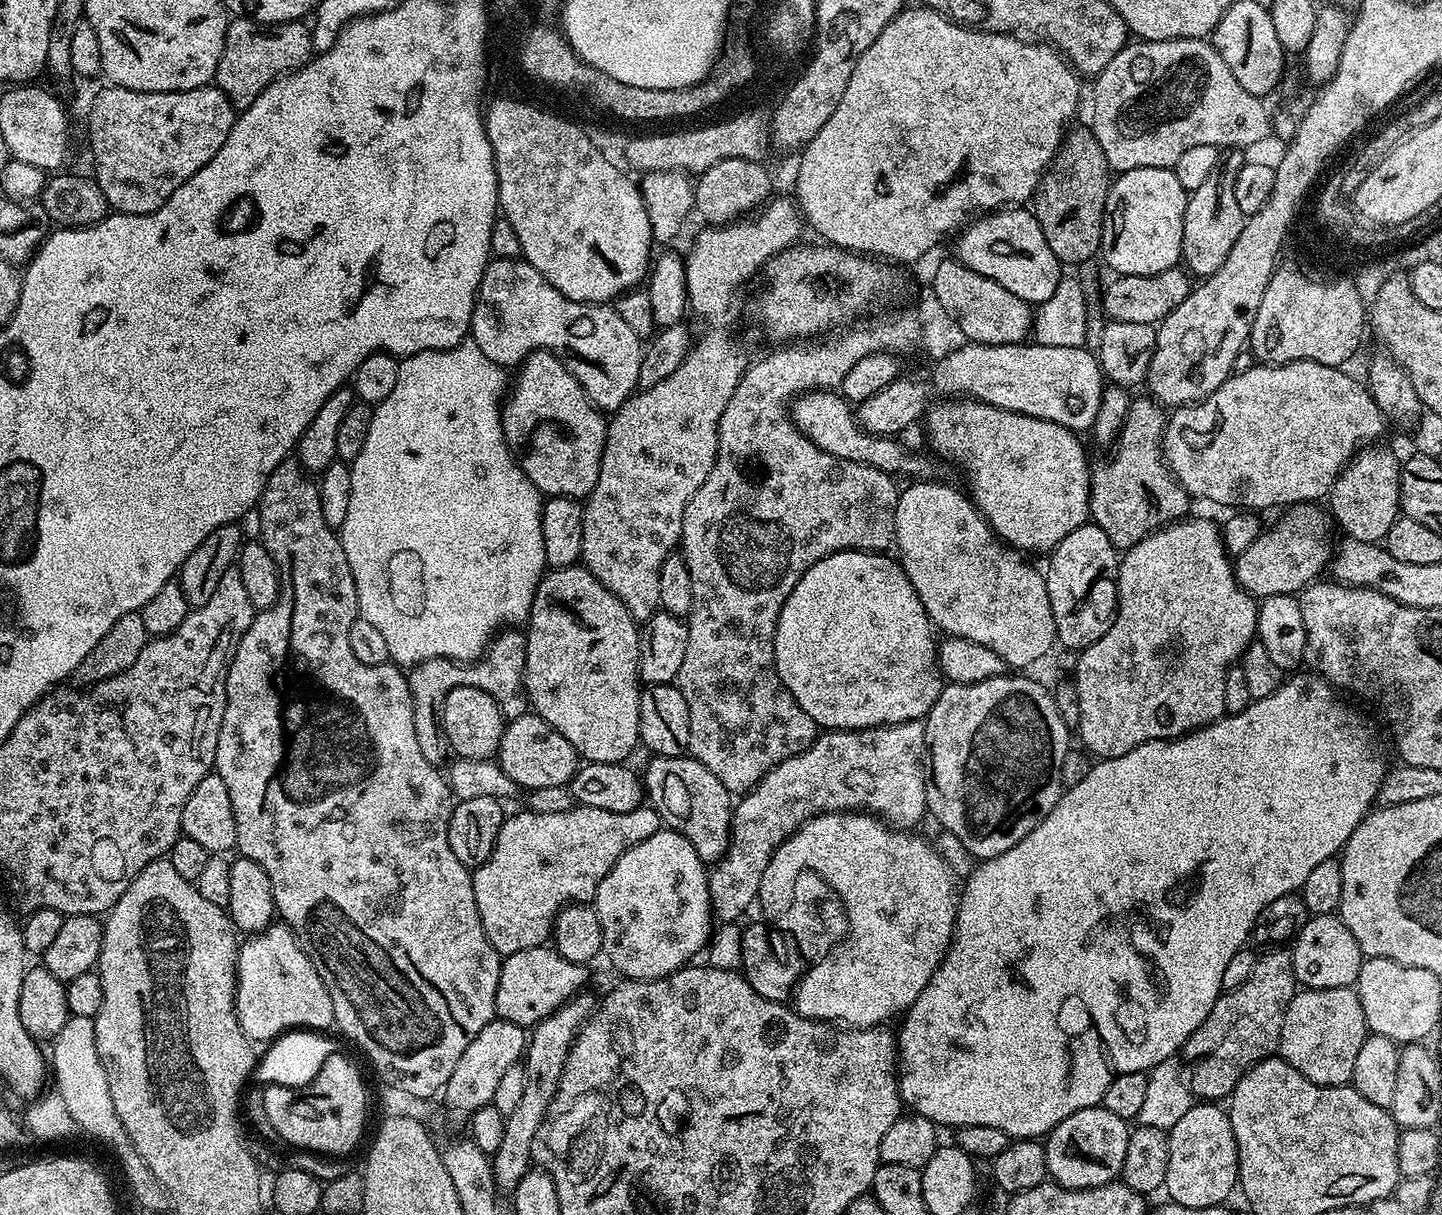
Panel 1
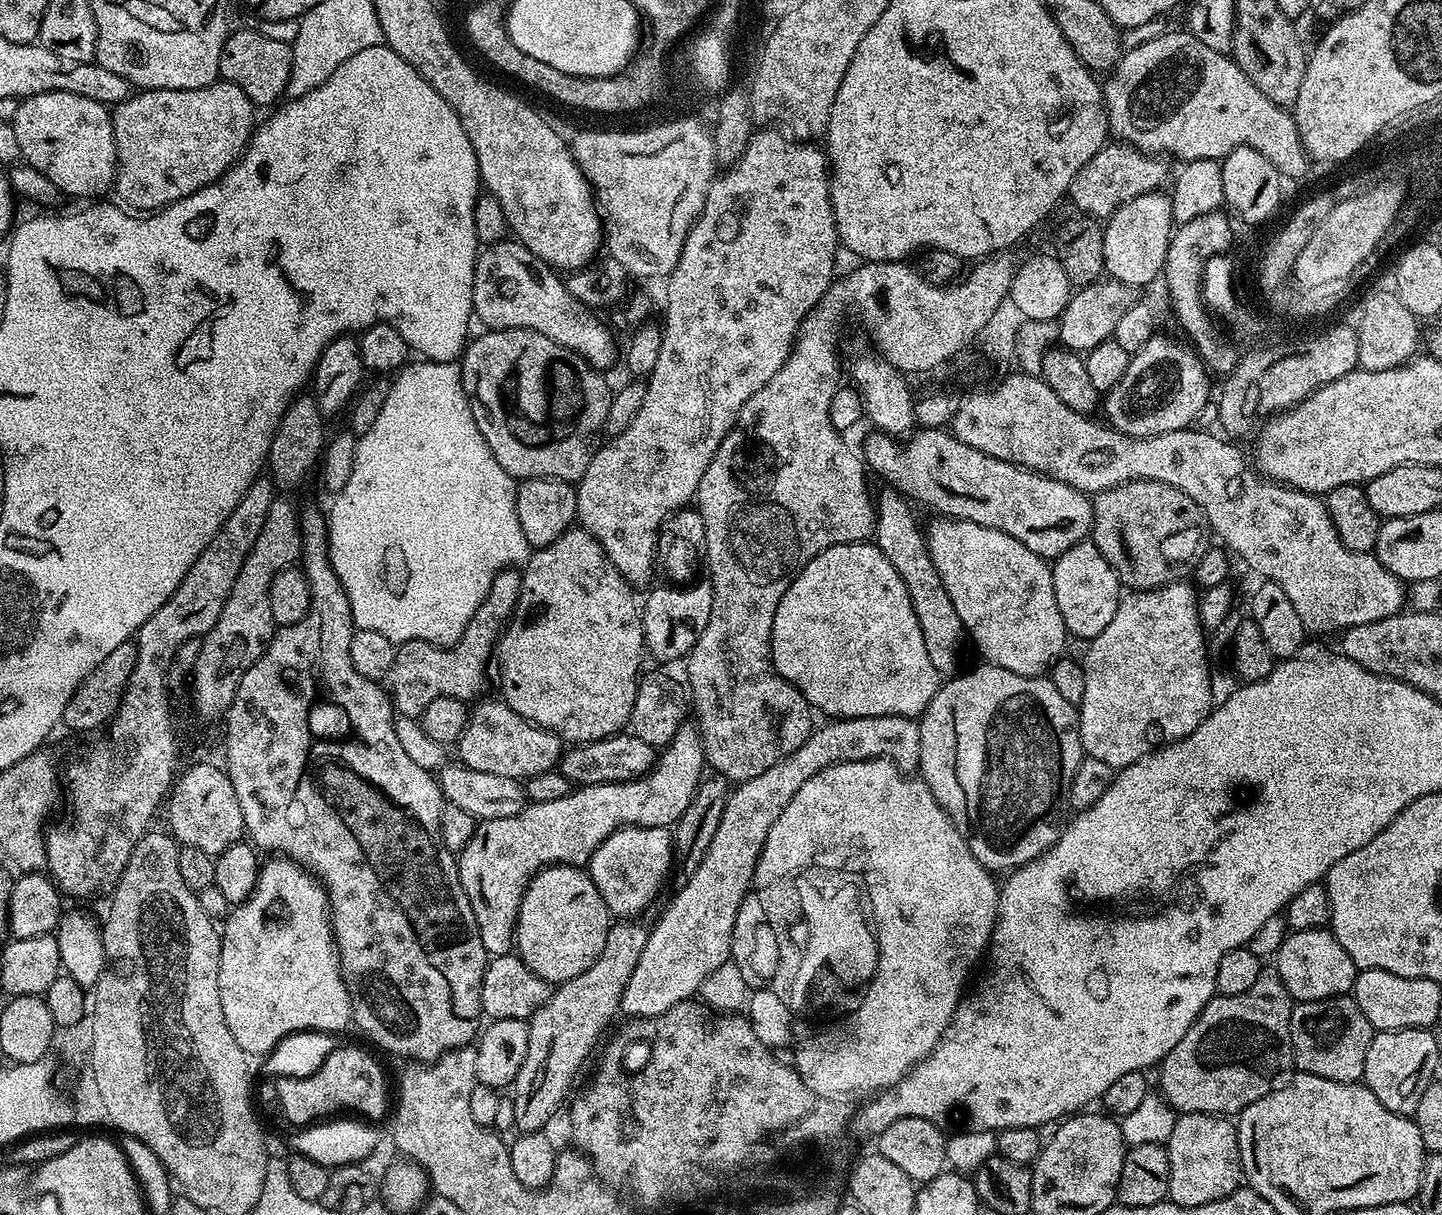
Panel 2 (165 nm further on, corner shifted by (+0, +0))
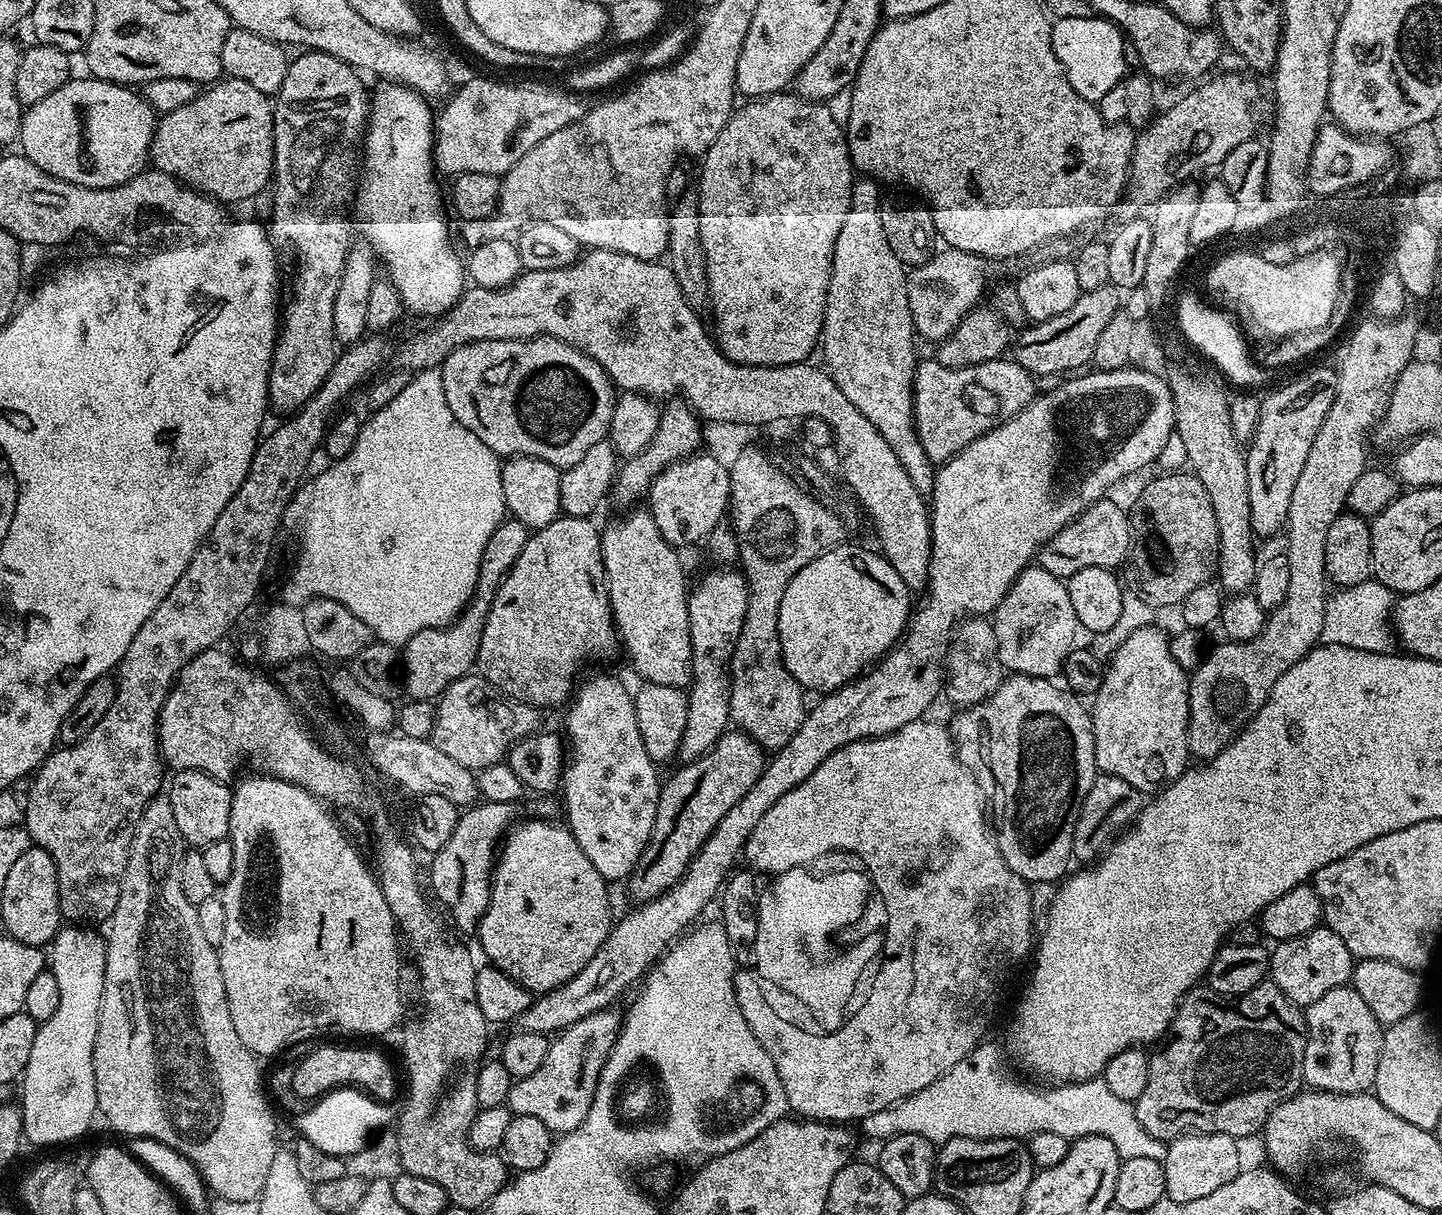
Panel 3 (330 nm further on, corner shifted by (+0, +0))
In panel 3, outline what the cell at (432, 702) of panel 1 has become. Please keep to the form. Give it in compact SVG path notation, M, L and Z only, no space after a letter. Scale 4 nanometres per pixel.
M505 518L490 534L490 542L486 542L486 550L482 550L480 573L476 579L476 588L472 597L459 616L444 628L431 628L414 634L402 648L402 688L413 700L435 701L458 678L469 675L473 671L478 646L482 642L482 630L486 626L486 618L490 614L490 606L496 597L500 583L514 566L518 554L522 554L522 546L526 546L530 530L522 522Z

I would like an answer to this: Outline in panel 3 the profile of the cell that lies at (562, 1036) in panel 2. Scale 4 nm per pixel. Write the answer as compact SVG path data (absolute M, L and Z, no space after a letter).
M729 730L705 756L685 763L669 780L663 781L654 826L638 858L632 875L627 877L628 892L637 905L658 898L686 874L690 862L700 853L710 834L730 814L730 806L758 782L766 763L765 749L745 732Z

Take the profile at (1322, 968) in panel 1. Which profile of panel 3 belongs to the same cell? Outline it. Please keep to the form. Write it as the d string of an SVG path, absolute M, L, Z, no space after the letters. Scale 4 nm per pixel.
M1326 926L1310 930L1310 934L1298 938L1279 941L1270 952L1271 983L1277 984L1282 994L1297 1006L1313 1004L1322 998L1322 994L1345 987L1352 979L1353 967L1354 957L1350 950L1346 950L1346 942Z

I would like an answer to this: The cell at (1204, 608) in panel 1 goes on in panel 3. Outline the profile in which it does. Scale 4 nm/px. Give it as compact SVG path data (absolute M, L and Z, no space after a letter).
M1156 626L1140 628L1130 634L1128 638L1107 661L1104 670L1104 681L1099 690L1094 694L1094 699L1090 704L1090 715L1092 717L1092 729L1094 730L1094 754L1096 755L1097 769L1105 776L1113 776L1114 778L1122 778L1125 782L1130 782L1130 786L1134 786L1142 794L1155 794L1167 784L1172 784L1179 776L1184 773L1184 769L1189 767L1190 753L1188 750L1188 681L1189 673L1178 663L1172 656L1172 646L1169 637L1163 636L1156 629Z

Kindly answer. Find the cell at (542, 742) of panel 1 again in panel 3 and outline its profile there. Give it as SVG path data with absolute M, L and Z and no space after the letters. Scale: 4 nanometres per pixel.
M469 674L450 682L435 701L435 706L432 744L438 746L442 754L454 758L454 762L473 770L501 763L514 742L531 736L541 727L541 713L537 709L497 694L479 674Z

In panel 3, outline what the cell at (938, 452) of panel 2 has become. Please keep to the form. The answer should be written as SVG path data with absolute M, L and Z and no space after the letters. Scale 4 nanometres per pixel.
M1105 498L1094 501L1078 519L1071 520L1054 538L1047 540L1038 553L1038 564L1050 574L1067 578L1090 566L1119 569L1119 564L1129 559L1132 549L1129 513L1123 512L1112 498Z

